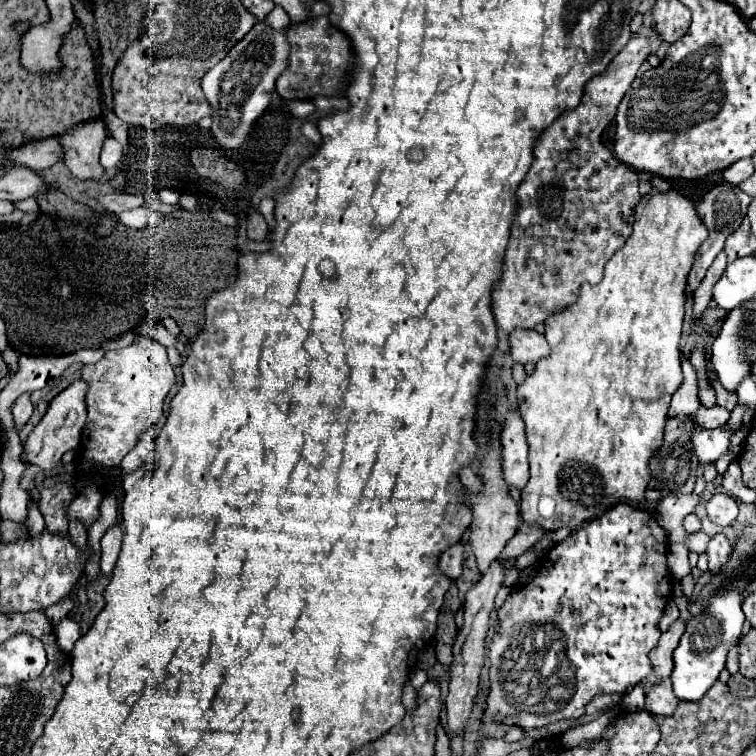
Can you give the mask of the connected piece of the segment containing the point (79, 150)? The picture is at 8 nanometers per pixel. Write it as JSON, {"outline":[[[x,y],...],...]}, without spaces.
{"outline":[[[101,119],[75,125],[59,139],[65,145],[63,161],[77,179],[101,181],[105,177],[105,169],[99,163],[99,151],[103,147],[103,141],[107,139],[105,125]]]}

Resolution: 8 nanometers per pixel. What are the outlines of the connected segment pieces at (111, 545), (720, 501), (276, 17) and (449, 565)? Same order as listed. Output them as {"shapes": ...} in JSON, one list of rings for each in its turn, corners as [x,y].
{"shapes":[[[[119,523],[111,525],[103,539],[101,539],[101,573],[105,577],[109,577],[113,573],[113,567],[117,563],[117,557],[121,553],[121,545],[123,545],[123,527]]],[[[713,493],[713,497],[705,503],[705,509],[709,519],[721,527],[727,527],[737,519],[737,501],[727,493]]],[[[275,7],[275,9],[271,11],[271,15],[267,15],[265,23],[271,25],[273,29],[281,29],[281,27],[287,27],[287,25],[291,23],[291,19],[287,17],[287,13],[285,13],[281,7]]],[[[463,541],[451,545],[451,549],[445,549],[443,555],[439,557],[439,569],[449,577],[449,579],[459,579],[461,569],[465,563],[465,549]]]]}

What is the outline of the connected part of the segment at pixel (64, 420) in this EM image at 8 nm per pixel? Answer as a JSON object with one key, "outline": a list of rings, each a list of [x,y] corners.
{"outline":[[[77,379],[49,403],[49,409],[47,409],[45,417],[37,423],[37,427],[23,441],[23,451],[21,453],[25,455],[27,463],[39,465],[41,469],[49,471],[51,467],[55,467],[61,461],[63,453],[67,453],[69,449],[77,449],[79,447],[81,429],[83,429],[85,419],[87,419],[85,393],[87,393],[87,383],[83,379]]]}

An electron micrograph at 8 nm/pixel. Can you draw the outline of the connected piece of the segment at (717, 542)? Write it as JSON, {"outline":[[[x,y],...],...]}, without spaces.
{"outline":[[[715,533],[711,537],[705,553],[709,557],[709,571],[719,571],[731,553],[731,543],[723,533]]]}

